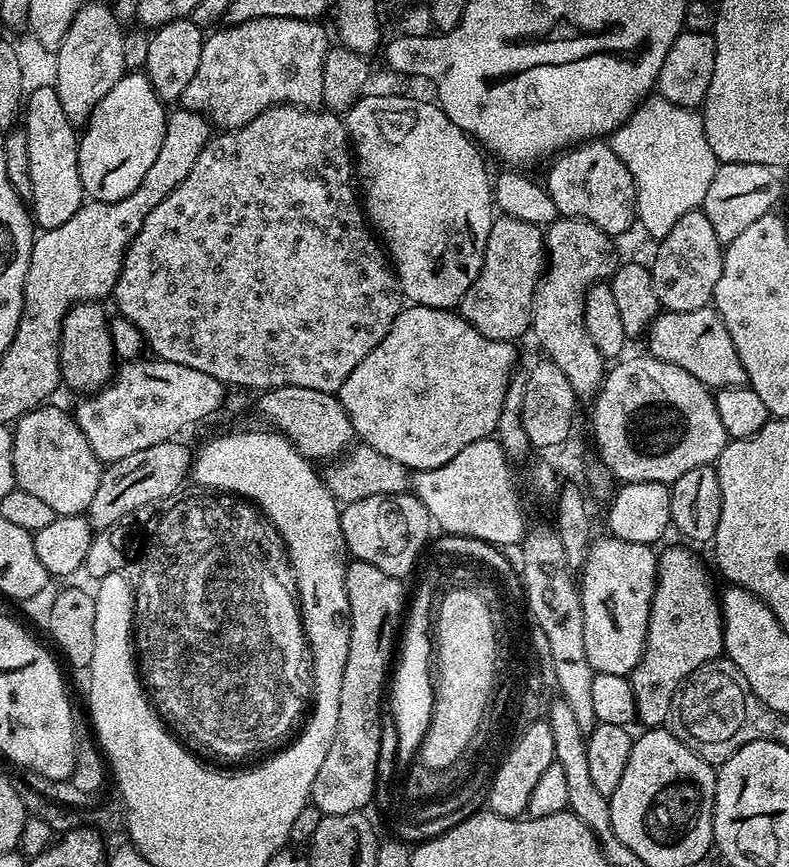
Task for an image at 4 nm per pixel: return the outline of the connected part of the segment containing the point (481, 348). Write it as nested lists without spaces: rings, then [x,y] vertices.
[[[418,304],[404,306],[401,307],[398,318],[394,318],[394,326],[390,326],[386,338],[382,338],[382,342],[378,342],[378,346],[374,346],[374,350],[370,350],[370,354],[366,354],[366,358],[362,358],[362,362],[358,362],[358,366],[354,366],[354,370],[350,370],[350,378],[346,378],[346,382],[342,382],[338,395],[350,422],[354,426],[357,437],[363,443],[373,447],[374,450],[378,450],[379,454],[384,454],[387,458],[400,462],[406,469],[425,472],[431,468],[446,466],[446,462],[450,462],[450,458],[454,458],[454,454],[458,454],[458,450],[470,446],[470,442],[487,440],[495,433],[498,418],[502,414],[502,402],[506,402],[508,383],[517,367],[516,347],[515,343],[506,340],[486,338],[486,334],[474,330],[474,326],[470,326],[470,322],[466,322],[459,311],[447,308],[431,308]]]

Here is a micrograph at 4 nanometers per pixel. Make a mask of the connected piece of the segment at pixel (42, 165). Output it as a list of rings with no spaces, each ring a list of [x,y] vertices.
[[[55,87],[27,93],[22,108],[22,127],[30,149],[30,212],[37,229],[62,226],[86,203],[82,178],[78,174],[78,132],[66,118]]]

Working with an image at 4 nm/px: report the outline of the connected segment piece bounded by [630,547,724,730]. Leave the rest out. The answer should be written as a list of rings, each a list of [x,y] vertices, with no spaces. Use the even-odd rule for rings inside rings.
[[[691,547],[688,548],[668,548],[664,553],[659,553],[656,562],[656,589],[648,615],[644,653],[630,677],[636,703],[636,720],[644,723],[643,727],[648,730],[659,728],[667,721],[672,699],[688,675],[698,670],[698,666],[724,656],[724,616],[720,612],[718,588],[716,592],[703,562],[691,552]]]

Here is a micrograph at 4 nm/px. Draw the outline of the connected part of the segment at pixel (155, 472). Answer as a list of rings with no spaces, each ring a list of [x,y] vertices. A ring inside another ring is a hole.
[[[179,439],[158,442],[158,446],[146,446],[146,450],[137,450],[135,454],[107,465],[101,471],[98,491],[86,513],[93,529],[109,528],[114,522],[135,517],[135,512],[147,504],[156,504],[167,496],[175,497],[184,479],[189,479],[194,463],[193,449],[180,443]]]

